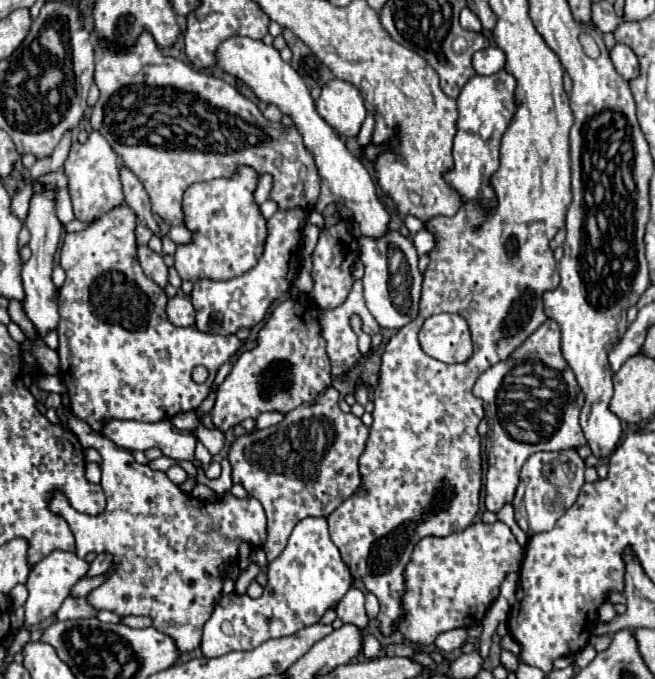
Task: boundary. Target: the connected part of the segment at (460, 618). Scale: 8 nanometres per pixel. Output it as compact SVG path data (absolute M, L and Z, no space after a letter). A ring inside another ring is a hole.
M497 521L493 525L473 523L465 531L453 533L449 537L425 537L417 543L411 553L411 561L405 567L405 593L401 599L403 615L397 621L397 629L403 633L407 641L419 647L431 647L439 633L457 629L457 627L473 627L479 625L499 595L501 581L507 573L519 571L523 561L523 547L513 537L511 529Z

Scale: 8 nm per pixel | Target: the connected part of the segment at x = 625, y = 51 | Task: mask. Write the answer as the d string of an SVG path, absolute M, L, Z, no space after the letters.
M617 43L611 49L611 61L615 65L615 69L629 81L637 75L637 55L633 53L633 49L629 45Z

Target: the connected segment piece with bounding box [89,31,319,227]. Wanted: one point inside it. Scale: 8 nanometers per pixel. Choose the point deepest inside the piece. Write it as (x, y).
(172, 125)

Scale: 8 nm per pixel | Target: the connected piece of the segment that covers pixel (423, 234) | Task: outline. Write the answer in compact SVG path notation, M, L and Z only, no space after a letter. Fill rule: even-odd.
M423 229L413 237L413 243L415 243L415 249L417 249L419 255L429 253L433 249L433 235L427 229Z

